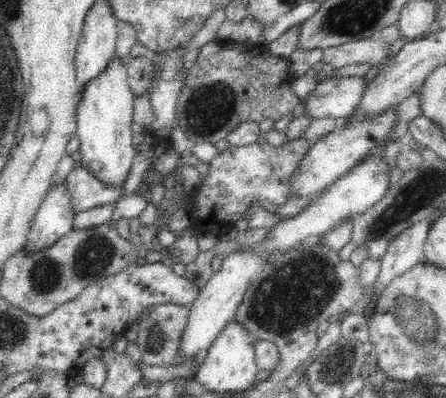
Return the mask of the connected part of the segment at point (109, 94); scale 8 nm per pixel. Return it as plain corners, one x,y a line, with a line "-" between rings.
115,55
105,69
83,85
76,113
76,134
80,140
80,164
106,185
121,185
129,176
135,155
131,135
133,99
126,63

